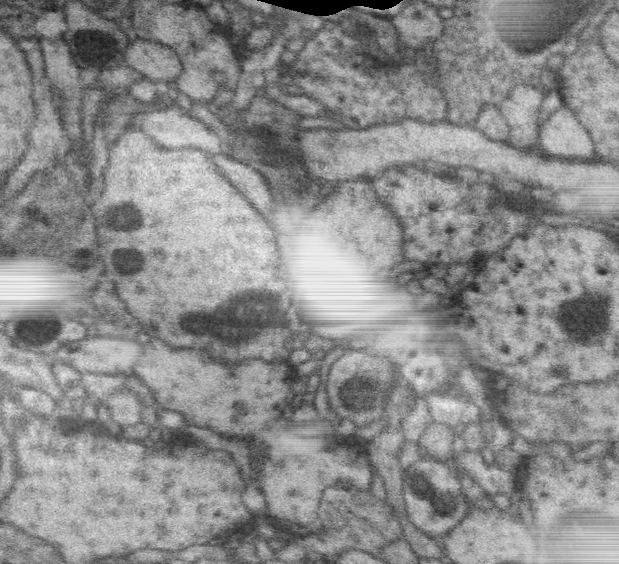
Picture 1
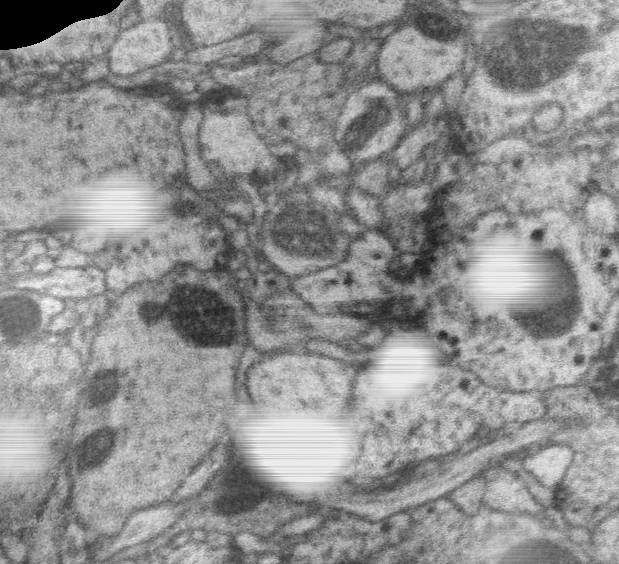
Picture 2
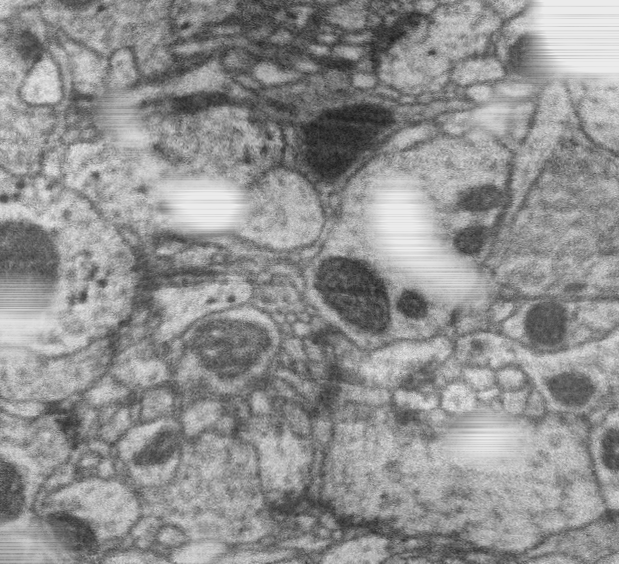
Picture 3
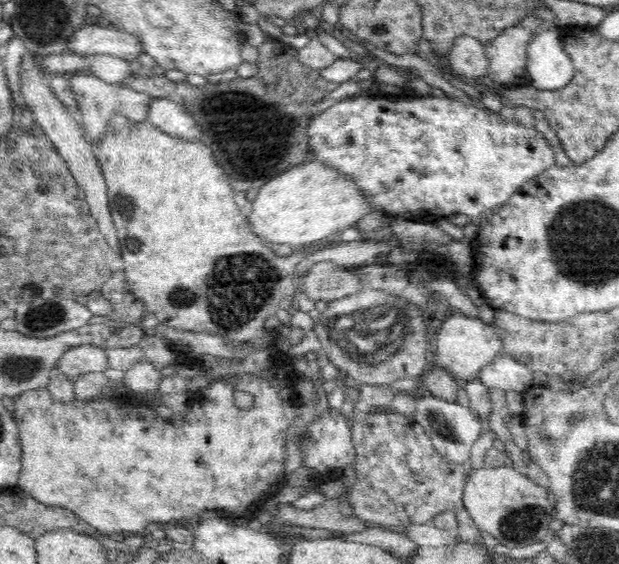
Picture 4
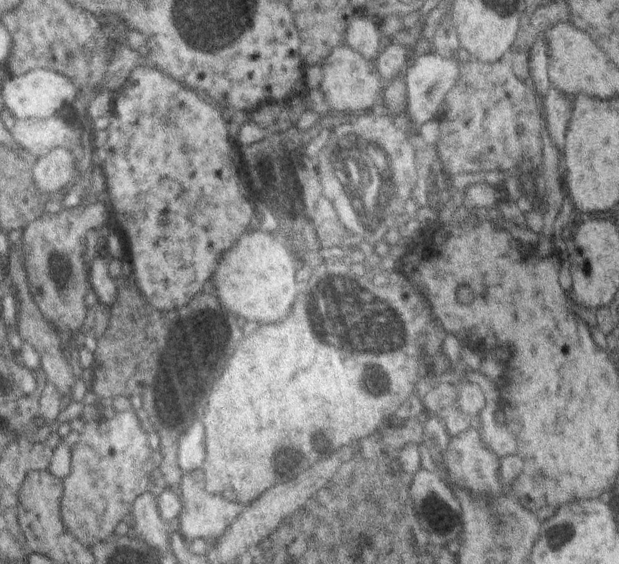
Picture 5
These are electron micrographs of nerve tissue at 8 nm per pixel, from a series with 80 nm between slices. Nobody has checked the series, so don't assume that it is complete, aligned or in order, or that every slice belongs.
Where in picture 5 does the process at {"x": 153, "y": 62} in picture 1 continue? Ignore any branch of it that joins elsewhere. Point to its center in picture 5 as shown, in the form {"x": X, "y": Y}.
{"x": 146, "y": 516}

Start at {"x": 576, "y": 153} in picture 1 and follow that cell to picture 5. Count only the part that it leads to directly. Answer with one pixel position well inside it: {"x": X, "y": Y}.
{"x": 40, "y": 91}

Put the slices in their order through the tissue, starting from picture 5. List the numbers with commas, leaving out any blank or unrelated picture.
5, 4, 3, 2, 1

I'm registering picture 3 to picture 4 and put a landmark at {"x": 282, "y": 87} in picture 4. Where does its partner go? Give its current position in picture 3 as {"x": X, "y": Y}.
{"x": 326, "y": 98}

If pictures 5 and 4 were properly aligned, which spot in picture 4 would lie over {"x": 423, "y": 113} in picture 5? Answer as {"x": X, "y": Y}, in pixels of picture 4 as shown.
{"x": 419, "y": 411}

